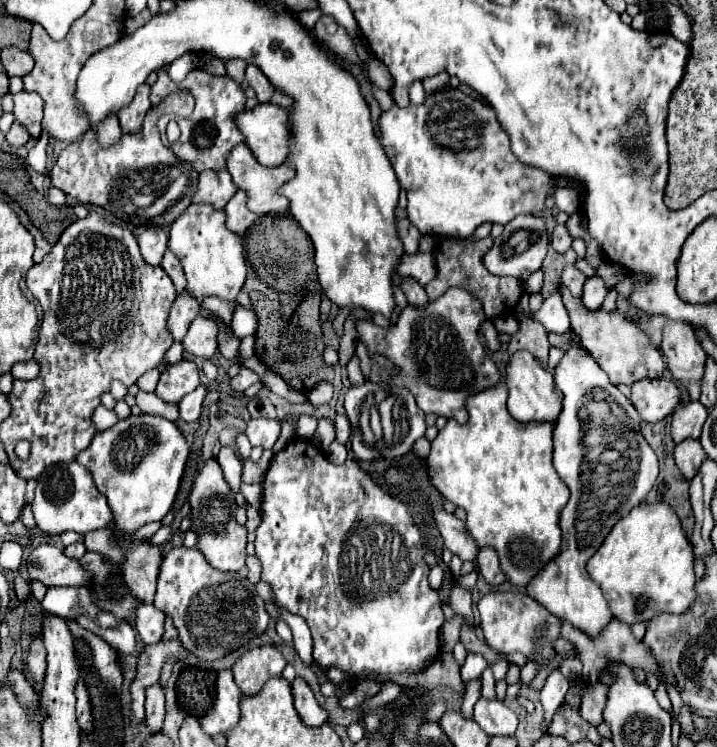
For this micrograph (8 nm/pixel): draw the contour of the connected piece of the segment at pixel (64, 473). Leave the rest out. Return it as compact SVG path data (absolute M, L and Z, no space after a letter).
M77 461L71 463L55 463L43 471L37 479L35 499L31 503L37 527L49 535L61 535L65 531L75 533L89 533L95 529L105 529L111 525L111 509L103 493L99 493L97 485L93 483L91 473L79 465Z

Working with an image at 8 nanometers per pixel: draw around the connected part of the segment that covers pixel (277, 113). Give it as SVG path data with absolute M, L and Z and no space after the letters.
M259 103L253 109L237 113L235 123L261 165L281 165L287 161L289 133L285 109L273 103Z

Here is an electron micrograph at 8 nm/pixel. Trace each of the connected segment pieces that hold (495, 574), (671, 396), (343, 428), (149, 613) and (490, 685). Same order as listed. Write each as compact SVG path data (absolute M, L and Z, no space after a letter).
M485 547L479 551L479 557L477 557L477 563L479 563L479 573L485 577L487 583L491 585L501 585L507 577L501 569L501 563L499 563L499 557L495 553L493 547Z
M643 379L631 387L631 403L645 421L661 421L681 405L681 389L675 381Z
M337 413L337 417L335 417L335 431L337 431L337 439L339 439L341 443L347 443L347 441L349 441L349 435L351 435L351 425L349 425L347 415Z
M141 603L137 607L135 627L137 627L137 633L145 645L151 645L151 643L161 639L163 623L165 623L165 613L159 611L155 605Z
M491 666L487 667L487 671L483 673L482 679L482 691L481 694L487 699L496 699L495 683Z

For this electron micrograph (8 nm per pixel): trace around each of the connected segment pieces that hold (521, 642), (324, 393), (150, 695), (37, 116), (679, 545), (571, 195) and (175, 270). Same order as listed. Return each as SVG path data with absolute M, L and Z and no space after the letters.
M493 591L487 593L477 607L481 613L481 629L485 633L485 641L497 653L523 653L529 659L533 659L537 653L539 665L553 657L553 641L559 637L559 619L535 599L527 597L527 593Z
M321 381L321 383L311 391L309 401L311 401L311 403L315 403L315 405L319 407L319 405L327 403L331 397L333 397L333 385L331 385L329 381Z
M153 685L147 689L147 699L145 699L145 717L147 725L151 731L159 731L163 727L163 717L165 717L165 695L161 685Z
M21 91L17 95L13 95L15 101L15 109L13 115L19 123L23 123L29 131L31 137L39 137L41 135L41 119L43 119L43 99L37 93L27 93Z
M641 503L617 521L597 553L587 561L587 573L603 589L613 617L633 625L659 613L685 613L695 601L693 547L683 535L679 517L669 505Z
M557 187L553 191L553 195L555 195L555 203L557 203L559 211L573 215L579 209L579 197L573 187Z
M167 251L165 257L163 257L163 261L161 261L161 267L171 277L177 293L183 293L185 291L185 273L183 273L183 267L181 267L179 259L171 251Z

